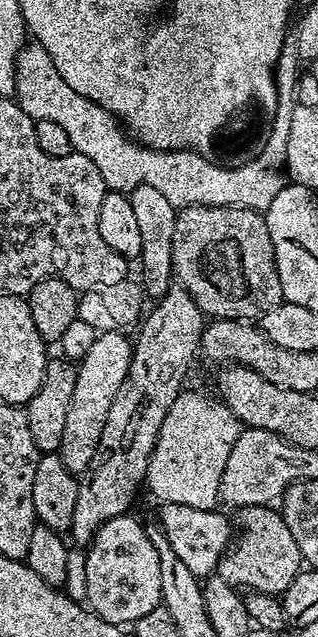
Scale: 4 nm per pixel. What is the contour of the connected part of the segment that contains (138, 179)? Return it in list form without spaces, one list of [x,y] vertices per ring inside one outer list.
[[[285,38],[284,48],[276,62],[276,115],[272,119],[272,127],[268,131],[268,140],[259,155],[243,162],[241,165],[221,165],[203,159],[193,151],[155,151],[153,147],[145,147],[122,126],[119,119],[102,105],[90,101],[90,97],[82,97],[82,93],[74,93],[66,81],[62,81],[62,73],[58,73],[54,61],[50,61],[50,53],[42,49],[35,41],[24,44],[16,62],[16,104],[34,121],[51,121],[60,126],[70,137],[73,152],[82,157],[90,157],[94,161],[98,173],[102,173],[102,181],[108,191],[129,193],[140,185],[152,185],[163,194],[177,209],[185,207],[241,207],[261,213],[267,211],[270,201],[278,197],[278,193],[286,186],[286,145],[290,142],[290,121],[294,117],[298,76],[302,71],[302,60],[296,48],[295,38]]]

